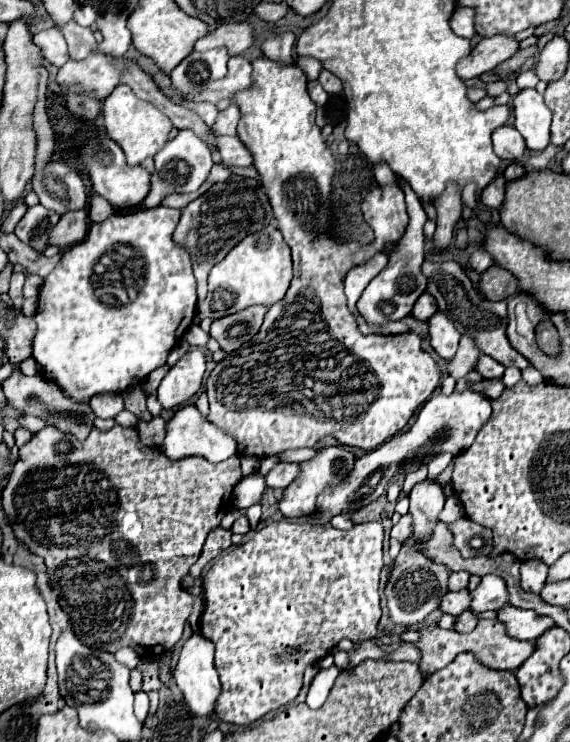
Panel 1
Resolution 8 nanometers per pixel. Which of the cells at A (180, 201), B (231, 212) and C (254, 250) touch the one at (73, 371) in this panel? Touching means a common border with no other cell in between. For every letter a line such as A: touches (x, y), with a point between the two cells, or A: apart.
A: touches (170, 206)
B: touches (182, 246)
C: touches (195, 309)

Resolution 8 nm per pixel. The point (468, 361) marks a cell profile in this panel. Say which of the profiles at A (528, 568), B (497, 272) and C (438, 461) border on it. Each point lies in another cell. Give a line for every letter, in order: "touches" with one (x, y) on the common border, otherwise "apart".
A: apart
B: apart
C: apart

